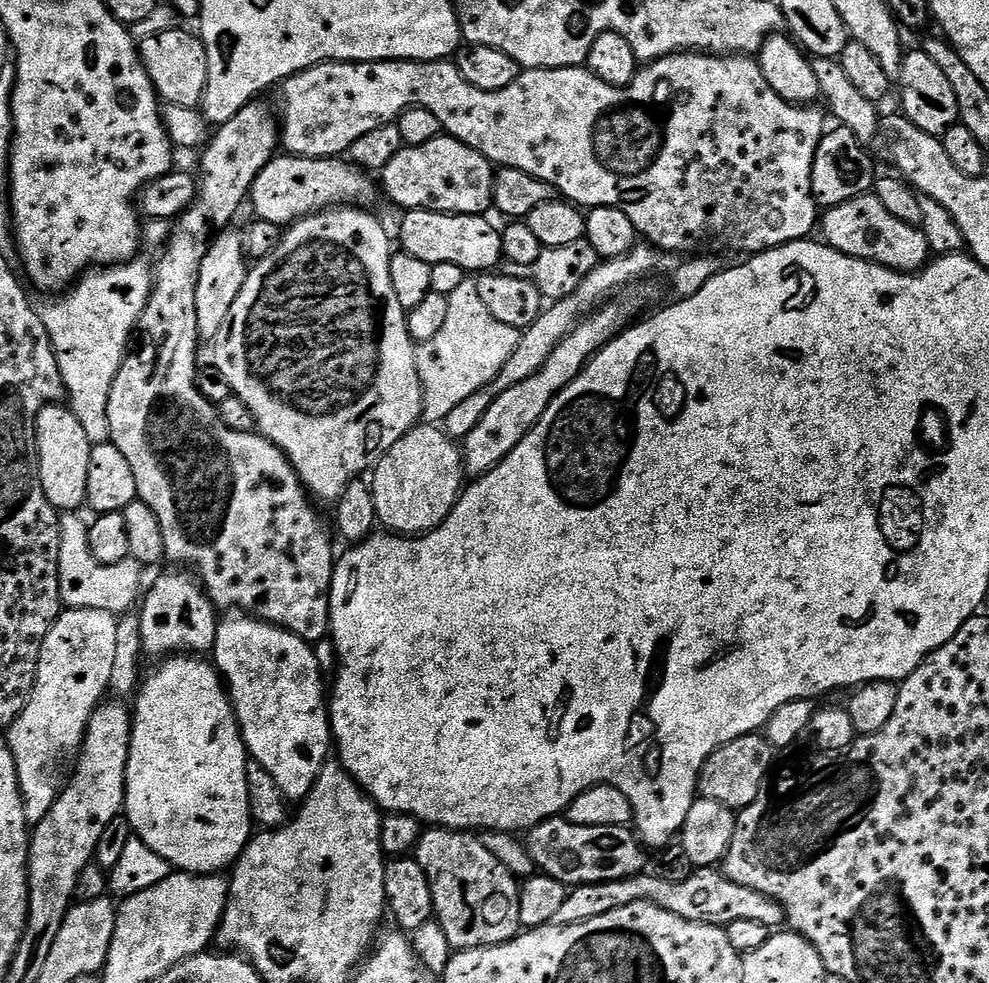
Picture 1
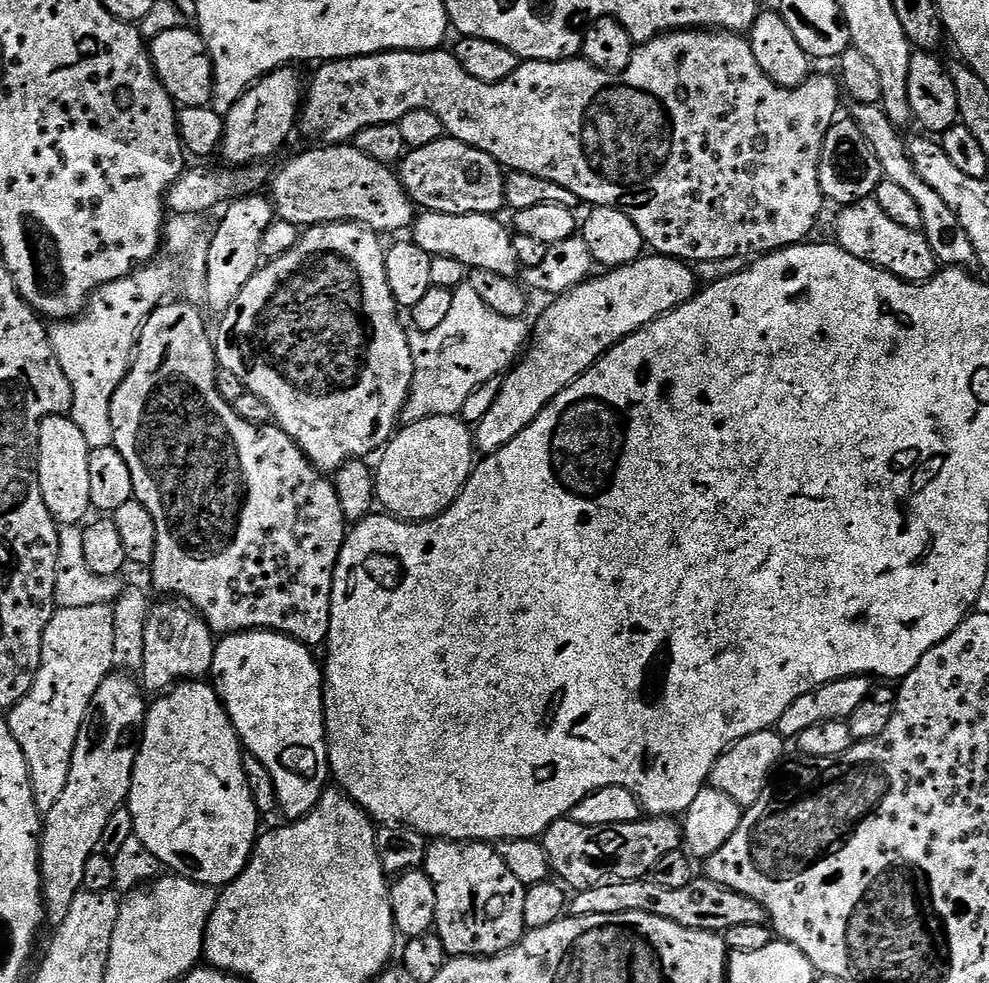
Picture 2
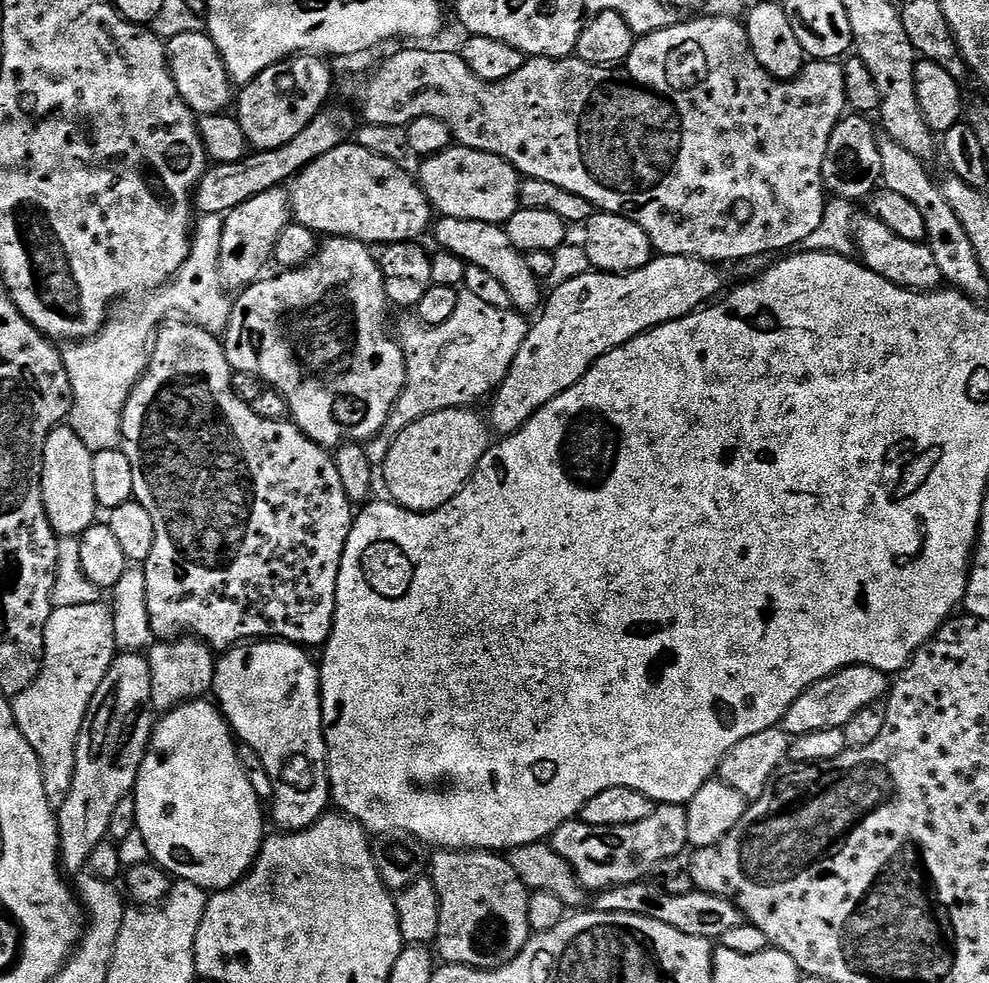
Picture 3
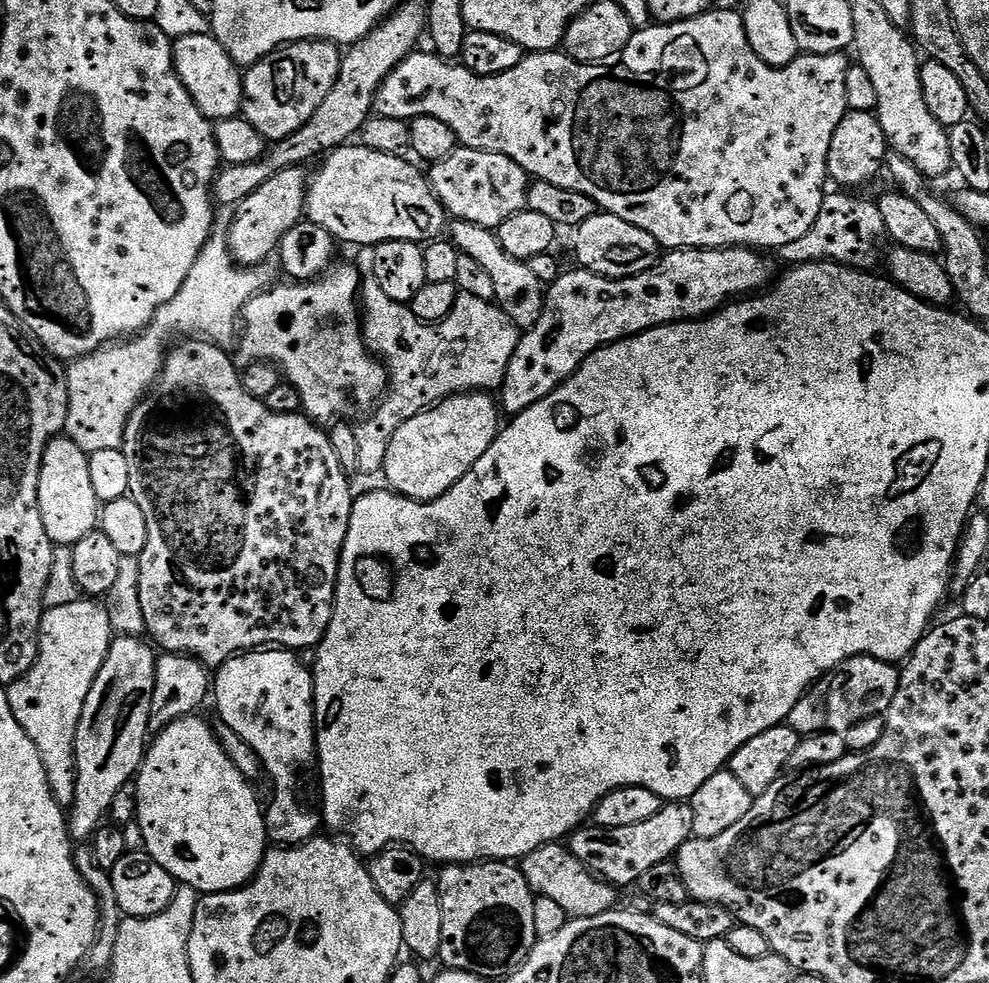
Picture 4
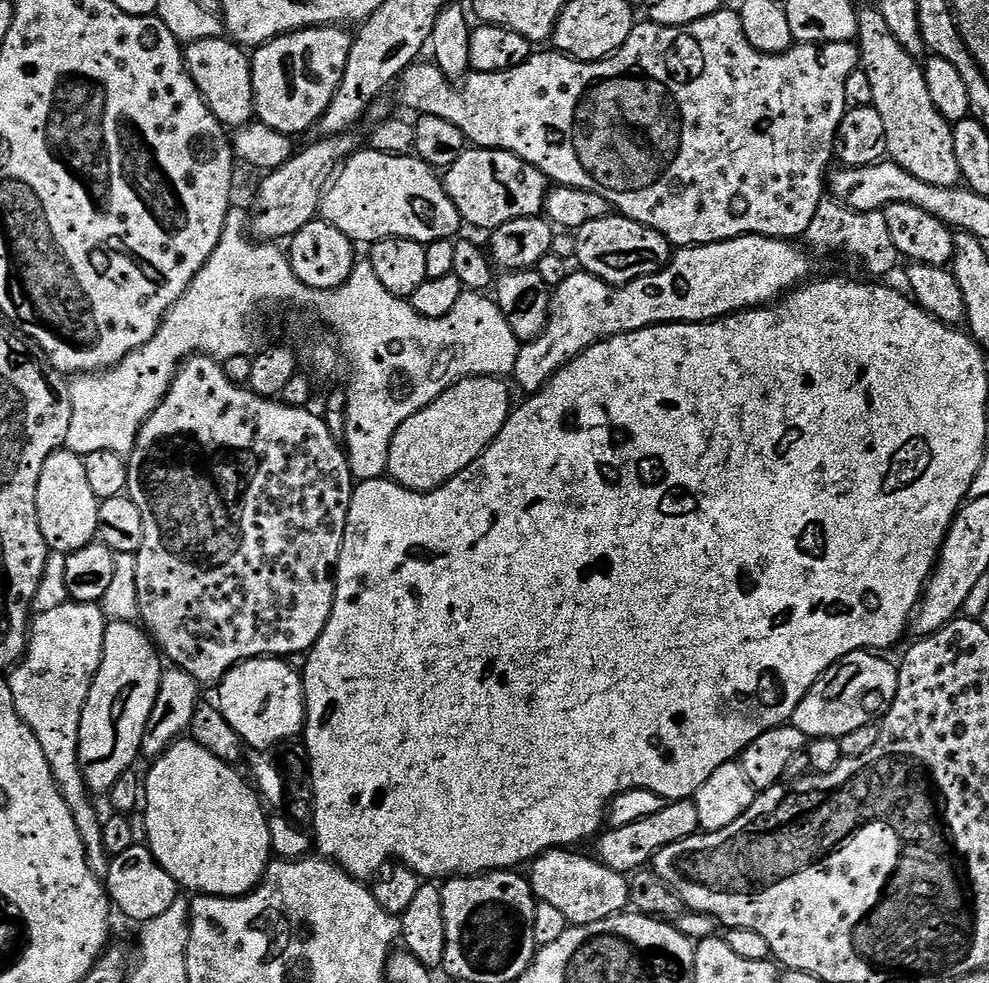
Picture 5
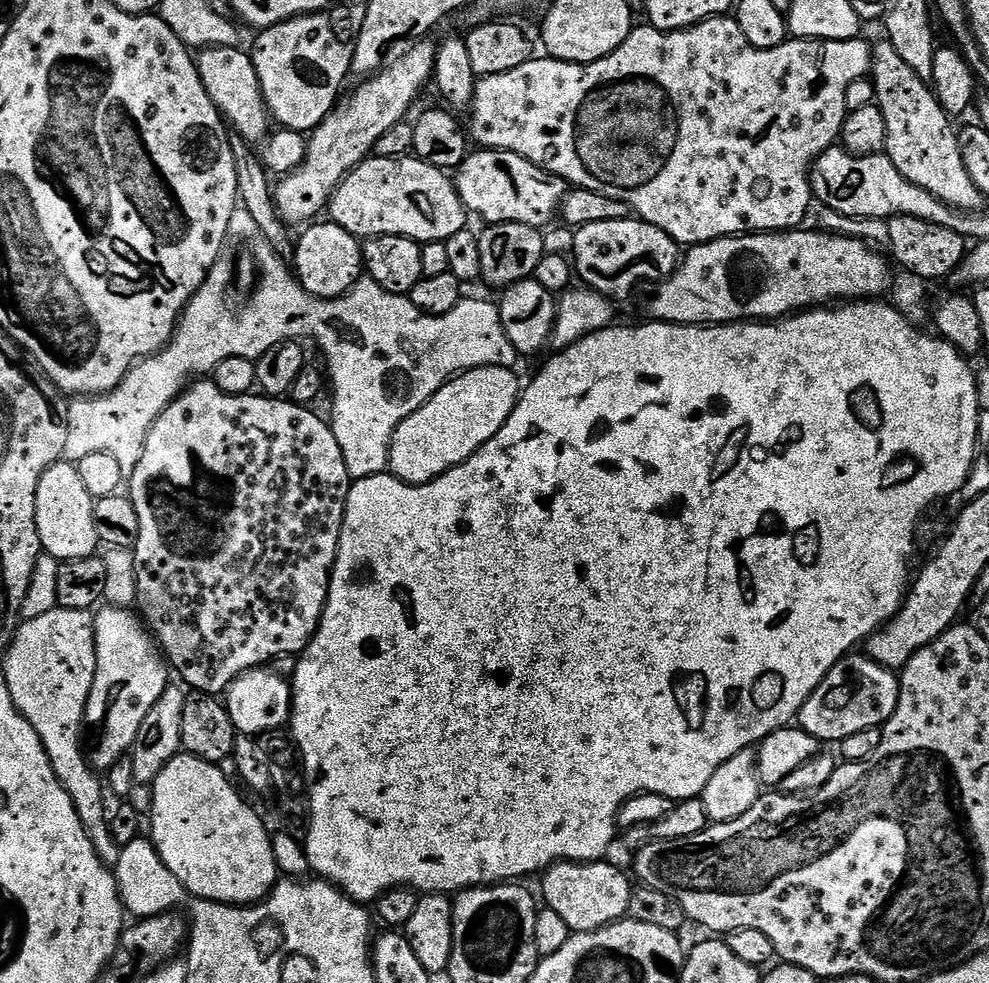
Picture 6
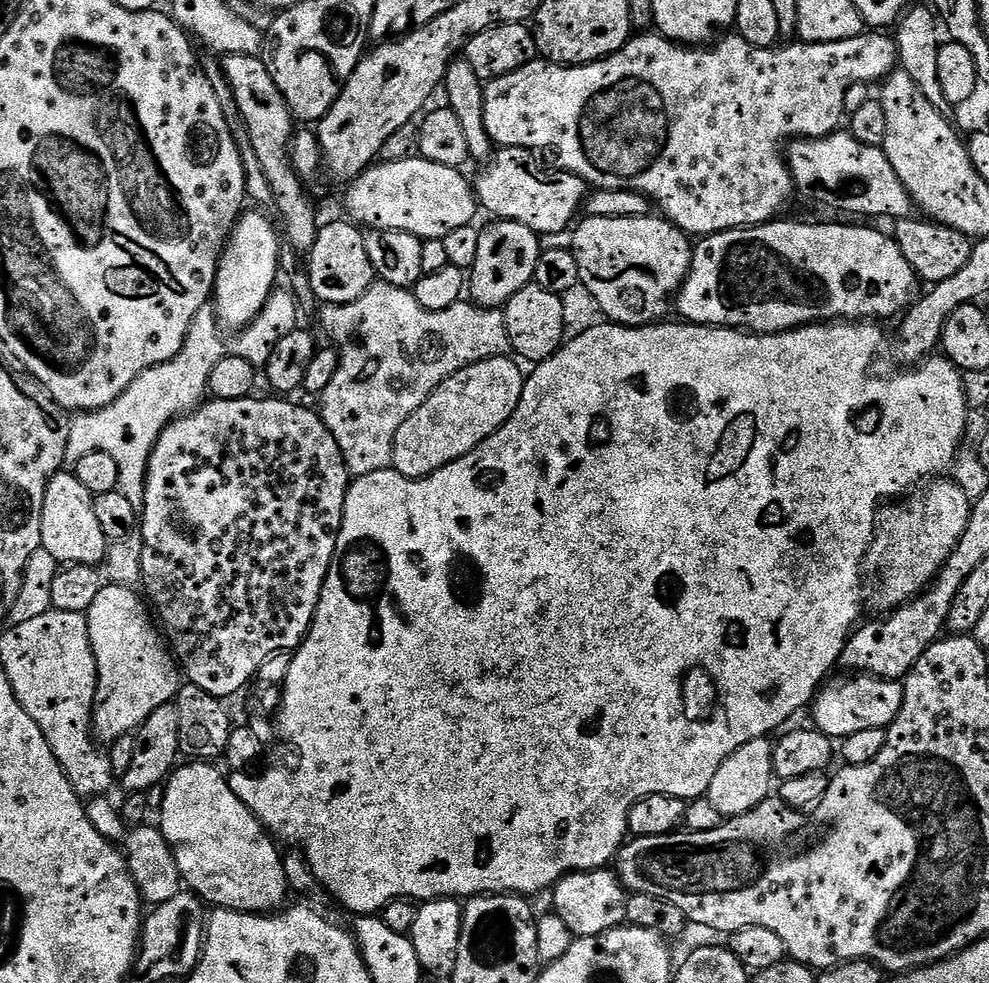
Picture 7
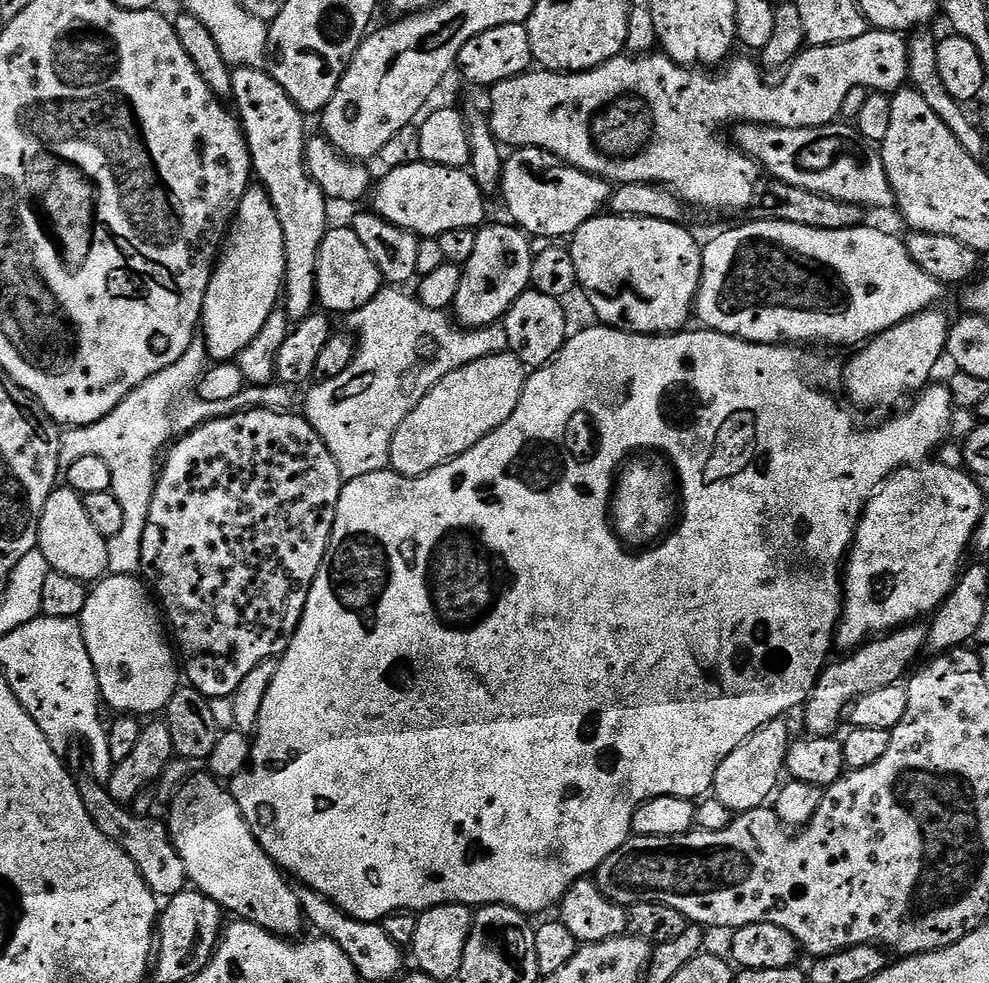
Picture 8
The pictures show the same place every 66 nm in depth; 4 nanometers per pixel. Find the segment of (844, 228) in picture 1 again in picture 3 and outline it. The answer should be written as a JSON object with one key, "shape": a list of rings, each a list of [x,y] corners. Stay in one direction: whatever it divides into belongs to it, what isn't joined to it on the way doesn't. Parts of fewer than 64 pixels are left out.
{"shape":[[[861,215],[855,221],[855,251],[864,267],[874,270],[874,274],[885,276],[900,288],[911,288],[917,292],[930,292],[939,289],[945,283],[942,270],[938,270],[938,261],[930,254],[927,243],[906,242],[906,238],[898,238],[886,222],[874,215]]]}

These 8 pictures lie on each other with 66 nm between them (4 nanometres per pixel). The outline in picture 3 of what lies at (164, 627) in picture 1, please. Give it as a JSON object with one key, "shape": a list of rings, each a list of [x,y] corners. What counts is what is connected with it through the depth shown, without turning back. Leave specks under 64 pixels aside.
{"shape":[[[181,638],[156,642],[147,649],[146,659],[150,666],[150,698],[157,713],[169,712],[179,704],[207,697],[212,692],[217,657],[213,649],[202,640]]]}

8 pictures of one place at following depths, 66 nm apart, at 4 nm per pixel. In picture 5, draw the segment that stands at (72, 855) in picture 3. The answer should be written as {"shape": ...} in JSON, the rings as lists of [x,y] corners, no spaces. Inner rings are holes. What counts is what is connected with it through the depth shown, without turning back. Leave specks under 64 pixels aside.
{"shape":[[[118,620],[109,623],[104,635],[104,653],[100,669],[86,698],[80,723],[82,744],[87,749],[87,759],[89,756],[93,766],[96,767],[84,768],[89,792],[93,794],[111,792],[114,782],[122,778],[124,769],[131,768],[137,763],[136,751],[142,746],[146,722],[158,698],[162,675],[160,660],[162,661],[161,653],[152,637],[139,623]],[[95,744],[100,748],[108,748],[108,752],[92,748]],[[88,748],[92,749],[88,752]]]}

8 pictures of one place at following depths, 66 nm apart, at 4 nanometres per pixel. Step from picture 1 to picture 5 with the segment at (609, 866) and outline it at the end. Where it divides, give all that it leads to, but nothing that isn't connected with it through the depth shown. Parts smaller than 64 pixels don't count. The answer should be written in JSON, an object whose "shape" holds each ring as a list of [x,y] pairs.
{"shape":[[[693,799],[671,801],[658,814],[639,819],[638,822],[630,822],[630,826],[601,831],[595,841],[597,844],[594,856],[600,863],[610,866],[610,870],[635,874],[651,861],[658,850],[695,835],[699,826],[697,806]]]}

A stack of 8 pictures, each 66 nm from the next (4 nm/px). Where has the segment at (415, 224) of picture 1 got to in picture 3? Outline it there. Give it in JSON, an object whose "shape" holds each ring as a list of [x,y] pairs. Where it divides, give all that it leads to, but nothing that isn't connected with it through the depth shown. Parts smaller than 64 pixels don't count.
{"shape":[[[440,216],[434,224],[435,232],[436,240],[440,243],[437,245],[443,251],[456,254],[467,265],[482,266],[482,270],[494,274],[494,278],[498,278],[498,282],[502,282],[502,287],[510,296],[510,302],[515,311],[521,314],[529,314],[528,312],[533,311],[532,313],[535,313],[541,307],[541,281],[534,274],[534,270],[530,270],[527,255],[515,248],[510,242],[507,231],[501,225],[474,222],[466,218]]]}

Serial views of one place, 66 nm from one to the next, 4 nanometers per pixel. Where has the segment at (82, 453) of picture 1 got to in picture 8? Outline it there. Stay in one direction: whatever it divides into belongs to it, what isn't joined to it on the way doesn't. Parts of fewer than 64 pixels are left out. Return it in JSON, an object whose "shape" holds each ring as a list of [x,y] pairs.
{"shape":[[[57,487],[56,491],[50,494],[40,519],[38,550],[46,558],[49,569],[66,574],[75,580],[99,582],[109,575],[107,544],[106,537],[98,534],[94,522],[90,522],[84,497],[73,488]]]}

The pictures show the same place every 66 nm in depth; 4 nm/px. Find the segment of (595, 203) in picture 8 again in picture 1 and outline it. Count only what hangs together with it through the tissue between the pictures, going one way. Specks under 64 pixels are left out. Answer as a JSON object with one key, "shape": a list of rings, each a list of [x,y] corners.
{"shape":[[[441,134],[422,146],[405,146],[384,167],[384,192],[400,210],[449,212],[455,216],[483,216],[493,207],[497,169],[478,150]]]}

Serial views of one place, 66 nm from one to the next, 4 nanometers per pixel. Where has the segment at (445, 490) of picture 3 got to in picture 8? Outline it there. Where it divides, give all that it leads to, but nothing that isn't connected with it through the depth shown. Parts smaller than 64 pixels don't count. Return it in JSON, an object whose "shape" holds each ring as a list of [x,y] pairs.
{"shape":[[[510,351],[478,358],[478,362],[446,374],[398,426],[390,446],[391,471],[421,476],[470,450],[514,414],[525,379],[526,366]]]}

